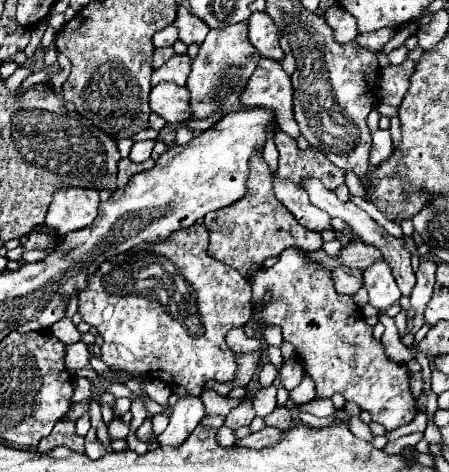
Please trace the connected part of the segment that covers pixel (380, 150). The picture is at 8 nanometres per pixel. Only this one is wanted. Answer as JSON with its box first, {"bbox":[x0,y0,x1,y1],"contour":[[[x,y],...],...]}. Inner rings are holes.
{"bbox":[369,130,393,166],"contour":[[[377,130],[373,134],[373,148],[369,154],[369,164],[371,166],[381,164],[383,160],[387,160],[391,156],[391,152],[393,152],[393,142],[391,142],[389,130]]]}

